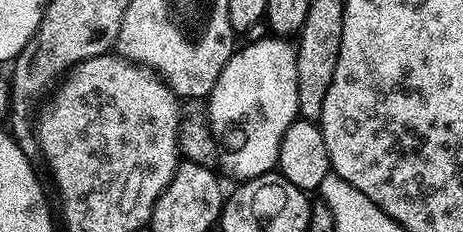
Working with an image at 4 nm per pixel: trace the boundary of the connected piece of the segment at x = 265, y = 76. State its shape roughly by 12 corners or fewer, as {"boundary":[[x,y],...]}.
{"boundary":[[258,39],[208,96],[218,167],[273,172],[299,118],[296,51]]}

